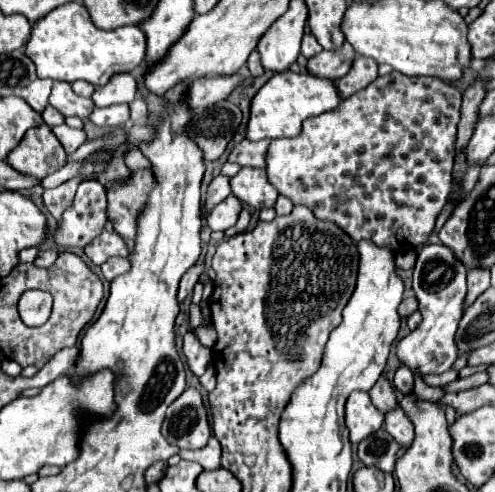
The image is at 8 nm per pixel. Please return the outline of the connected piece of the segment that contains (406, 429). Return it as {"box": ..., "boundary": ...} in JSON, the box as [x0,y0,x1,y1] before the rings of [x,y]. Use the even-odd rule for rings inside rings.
{"box":[384,406,414,446],"boundary":[[[396,406],[394,410],[390,410],[386,414],[386,422],[384,422],[388,434],[392,434],[396,438],[396,442],[400,442],[400,446],[410,446],[412,444],[412,438],[414,438],[414,424],[412,420],[406,416],[406,412]]]}

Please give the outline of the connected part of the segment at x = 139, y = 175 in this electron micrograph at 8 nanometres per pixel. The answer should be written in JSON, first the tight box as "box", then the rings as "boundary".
{"box":[108,170,156,238],"boundary":[[[136,170],[126,186],[108,190],[108,218],[122,238],[136,238],[138,216],[146,206],[150,190],[156,188],[156,178],[150,170]]]}

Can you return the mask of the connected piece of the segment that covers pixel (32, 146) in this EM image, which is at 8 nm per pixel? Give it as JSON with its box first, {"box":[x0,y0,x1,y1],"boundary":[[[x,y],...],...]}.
{"box":[8,124,66,180],"boundary":[[[42,124],[36,126],[36,130],[28,130],[24,142],[8,156],[8,164],[20,174],[40,180],[66,164],[66,152],[60,142],[56,142],[52,130]]]}

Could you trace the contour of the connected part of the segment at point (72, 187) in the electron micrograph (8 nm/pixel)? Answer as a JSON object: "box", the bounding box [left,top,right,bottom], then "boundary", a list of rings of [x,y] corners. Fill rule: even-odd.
{"box":[44,176,94,220],"boundary":[[[74,176],[74,178],[70,178],[68,182],[64,182],[64,184],[60,184],[56,190],[46,190],[44,192],[44,204],[46,204],[46,208],[50,210],[50,214],[58,220],[60,218],[60,214],[62,214],[62,210],[66,210],[68,206],[70,206],[70,202],[72,202],[72,198],[74,198],[74,194],[76,194],[76,188],[78,188],[78,182],[82,182],[82,180],[88,180],[88,178],[94,178],[94,176]]]}

